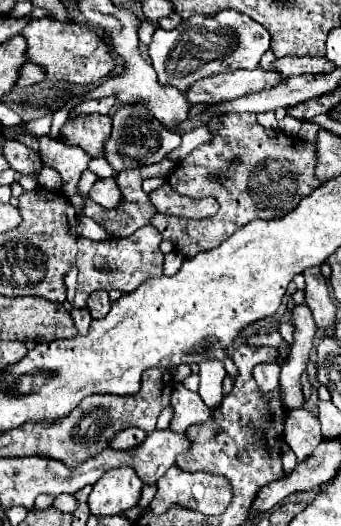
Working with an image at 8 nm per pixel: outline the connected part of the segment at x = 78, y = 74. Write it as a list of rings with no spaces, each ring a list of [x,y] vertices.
[[[30,19],[20,31],[26,39],[26,61],[36,63],[44,69],[50,81],[70,81],[80,85],[92,85],[106,79],[114,69],[114,57],[110,55],[106,43],[88,25],[80,23],[54,23],[54,19]]]

